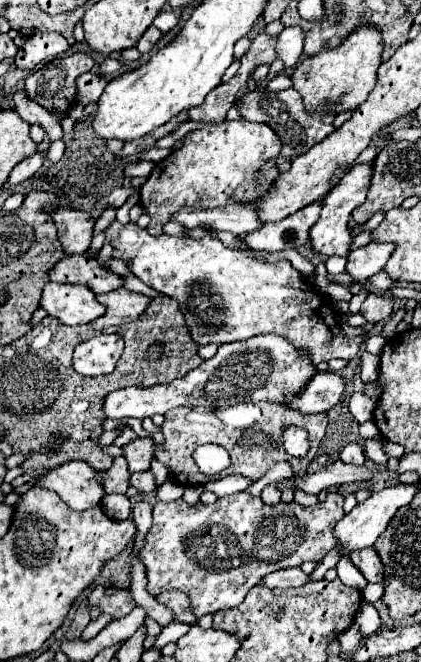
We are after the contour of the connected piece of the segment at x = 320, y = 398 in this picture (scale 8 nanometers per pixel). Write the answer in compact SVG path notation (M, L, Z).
M319 372L315 374L307 388L297 396L287 400L287 408L311 414L311 412L327 412L331 410L343 396L345 380L335 372Z

